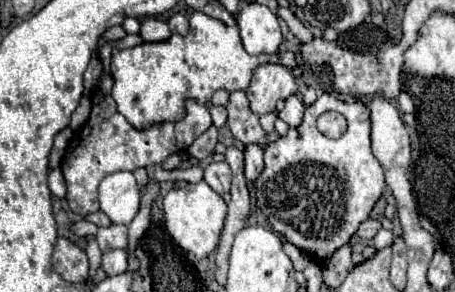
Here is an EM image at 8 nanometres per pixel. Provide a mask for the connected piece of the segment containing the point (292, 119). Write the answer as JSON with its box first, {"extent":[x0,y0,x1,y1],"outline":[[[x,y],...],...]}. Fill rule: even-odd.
{"extent":[278,95,304,127],"outline":[[[296,95],[288,97],[284,103],[286,103],[286,107],[278,113],[278,117],[282,121],[286,121],[290,127],[298,127],[302,121],[302,115],[304,115],[304,103]]]}

